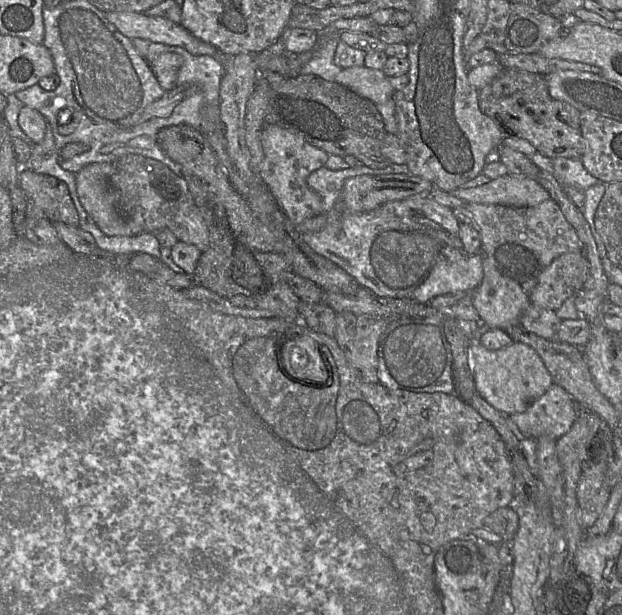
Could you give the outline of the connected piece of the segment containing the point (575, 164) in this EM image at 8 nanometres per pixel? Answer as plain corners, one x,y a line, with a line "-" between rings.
553,158
553,175
562,186
573,186
581,190
602,183
585,168
581,158

